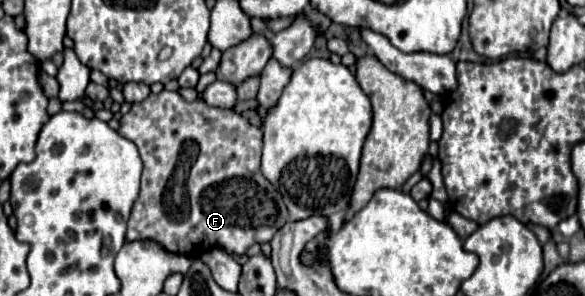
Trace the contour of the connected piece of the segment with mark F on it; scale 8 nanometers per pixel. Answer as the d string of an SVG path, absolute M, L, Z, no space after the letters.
M162 90L160 94L150 94L144 102L132 104L130 112L120 118L118 134L138 146L144 162L142 188L130 212L126 240L154 240L168 252L184 256L198 256L220 246L226 246L228 252L244 254L254 242L270 242L288 220L280 194L260 170L262 130L240 114L206 106L200 98L186 102L178 92Z

